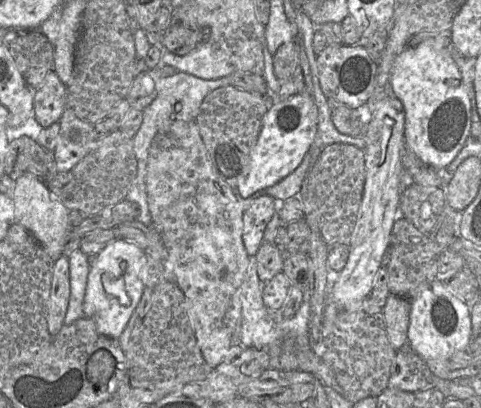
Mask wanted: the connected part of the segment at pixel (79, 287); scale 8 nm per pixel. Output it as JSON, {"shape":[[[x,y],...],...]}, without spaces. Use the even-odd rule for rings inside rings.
{"shape":[[[77,249],[69,256],[70,296],[64,324],[71,324],[84,317],[83,303],[87,287],[91,259]]]}

